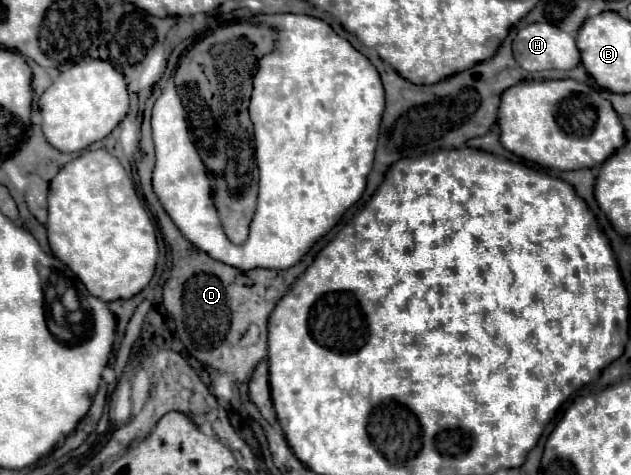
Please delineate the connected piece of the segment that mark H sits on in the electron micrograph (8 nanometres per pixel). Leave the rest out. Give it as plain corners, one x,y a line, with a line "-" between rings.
547,22
527,24
513,38
513,56
523,70
571,70
581,58
575,38

